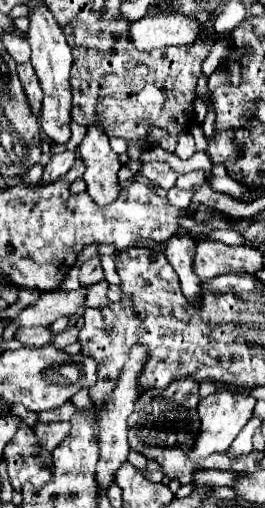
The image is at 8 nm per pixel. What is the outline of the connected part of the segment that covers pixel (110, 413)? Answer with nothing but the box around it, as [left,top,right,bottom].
[96,346,148,492]

